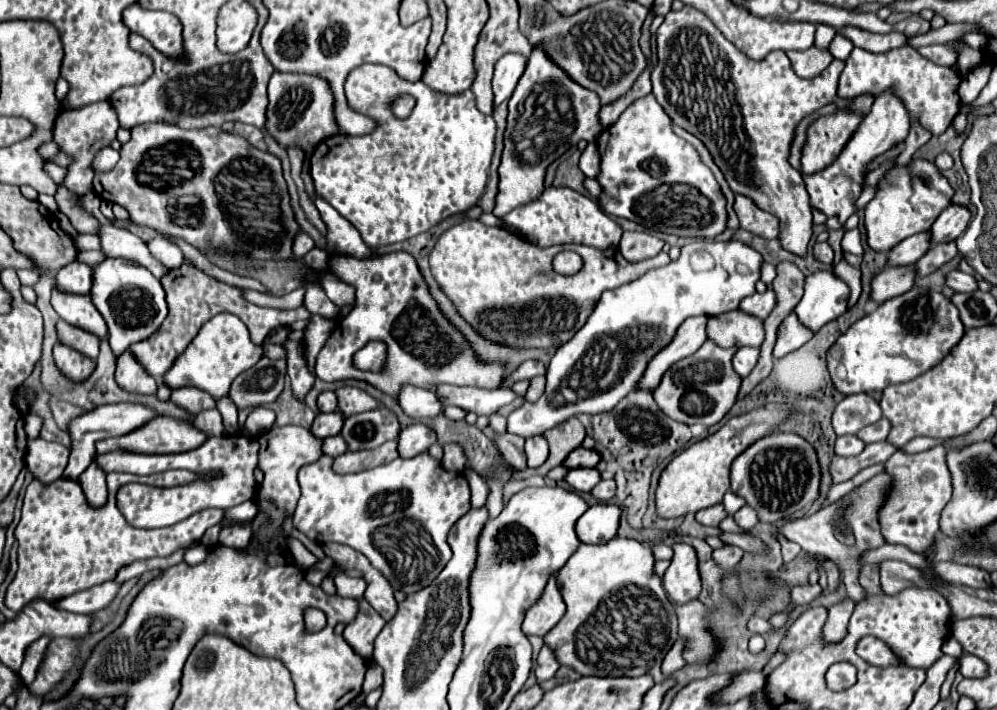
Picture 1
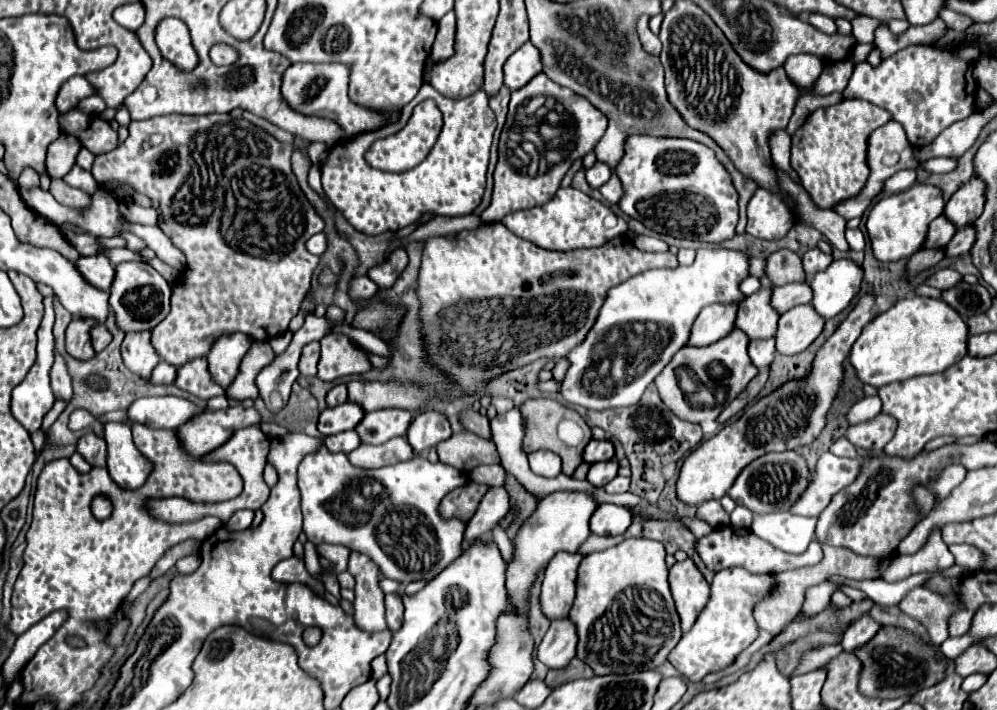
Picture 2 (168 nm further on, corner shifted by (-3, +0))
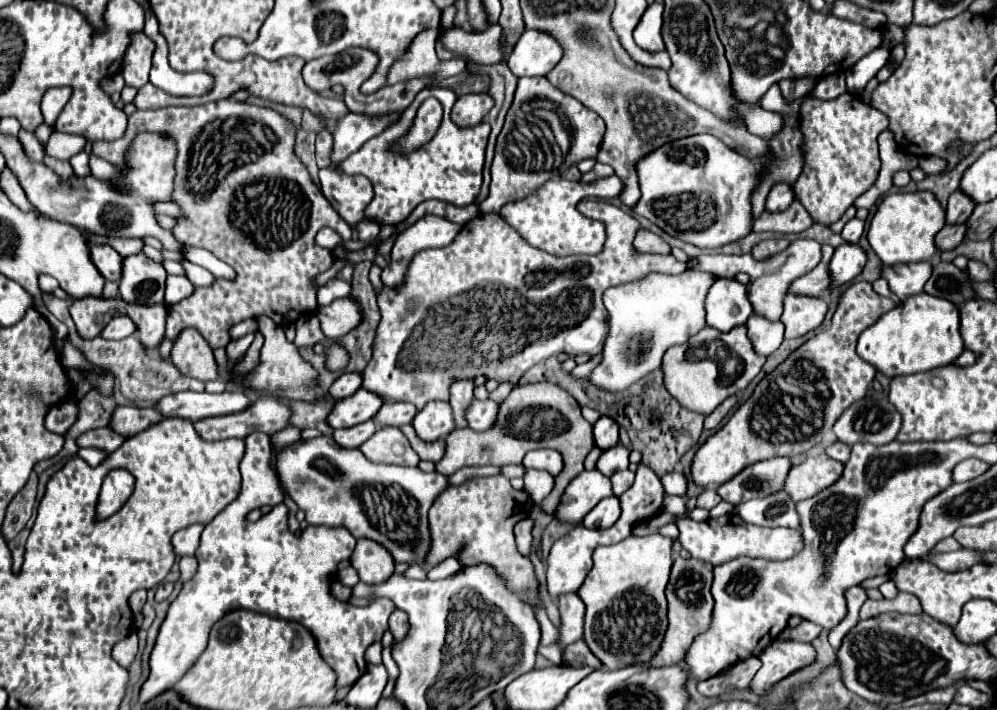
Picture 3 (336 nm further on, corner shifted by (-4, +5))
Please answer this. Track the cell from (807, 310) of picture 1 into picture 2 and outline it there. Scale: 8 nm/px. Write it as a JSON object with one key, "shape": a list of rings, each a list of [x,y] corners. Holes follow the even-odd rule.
{"shape":[[[850,258],[832,260],[832,264],[818,272],[810,286],[814,290],[812,306],[822,318],[832,318],[848,308],[850,300],[858,294],[862,282],[862,268]]]}

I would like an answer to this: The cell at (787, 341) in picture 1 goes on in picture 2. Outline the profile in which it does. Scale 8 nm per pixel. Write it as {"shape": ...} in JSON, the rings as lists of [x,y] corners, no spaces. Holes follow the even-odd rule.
{"shape":[[[812,304],[794,306],[784,312],[778,320],[776,350],[780,354],[792,356],[806,350],[824,328],[824,318],[812,310]]]}

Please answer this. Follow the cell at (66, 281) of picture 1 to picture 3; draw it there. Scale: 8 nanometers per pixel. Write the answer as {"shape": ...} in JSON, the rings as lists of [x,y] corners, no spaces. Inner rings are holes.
{"shape":[[[91,245],[91,259],[107,281],[121,279],[121,255],[109,245]]]}

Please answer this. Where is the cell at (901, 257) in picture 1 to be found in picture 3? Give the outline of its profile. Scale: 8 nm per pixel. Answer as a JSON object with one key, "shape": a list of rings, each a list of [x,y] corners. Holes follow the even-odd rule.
{"shape":[[[955,191],[949,197],[947,209],[945,209],[945,223],[947,225],[957,225],[957,223],[965,223],[967,217],[973,211],[973,201],[969,197],[965,197],[961,191]]]}

